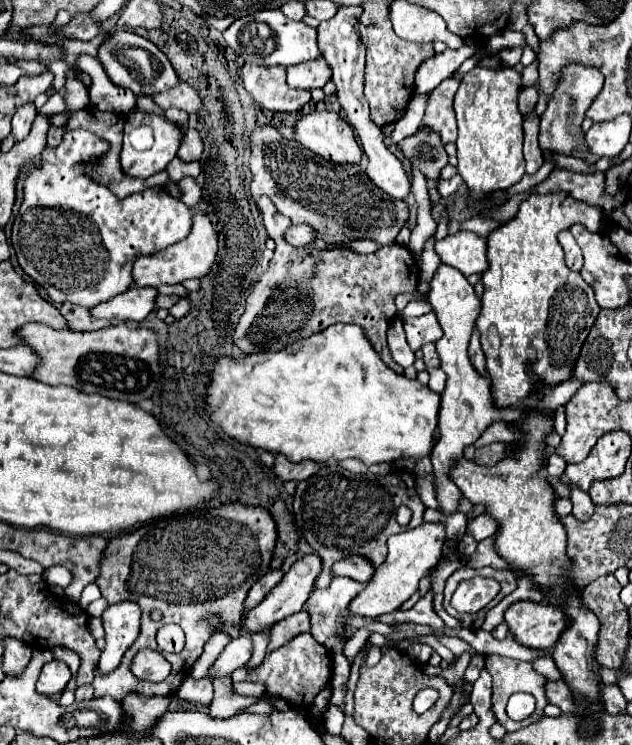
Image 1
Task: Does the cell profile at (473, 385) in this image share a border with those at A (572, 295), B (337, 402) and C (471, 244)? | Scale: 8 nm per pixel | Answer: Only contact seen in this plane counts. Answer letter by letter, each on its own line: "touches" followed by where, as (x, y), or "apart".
A: touches (496, 404)
B: touches (438, 410)
C: touches (455, 268)

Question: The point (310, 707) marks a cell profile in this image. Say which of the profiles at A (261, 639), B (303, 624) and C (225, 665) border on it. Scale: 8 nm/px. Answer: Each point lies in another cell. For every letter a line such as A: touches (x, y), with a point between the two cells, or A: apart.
A: touches (256, 665)
B: touches (287, 642)
C: touches (237, 667)

